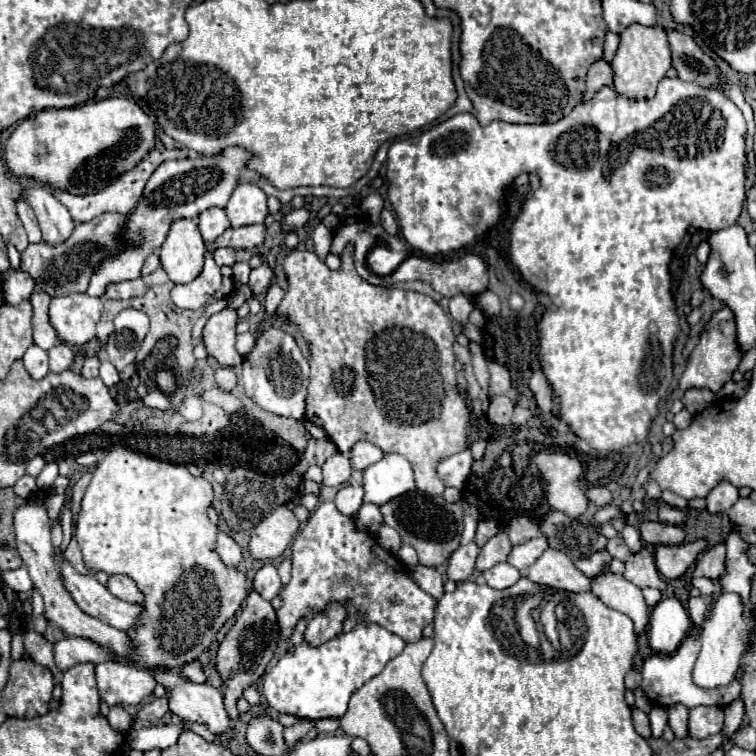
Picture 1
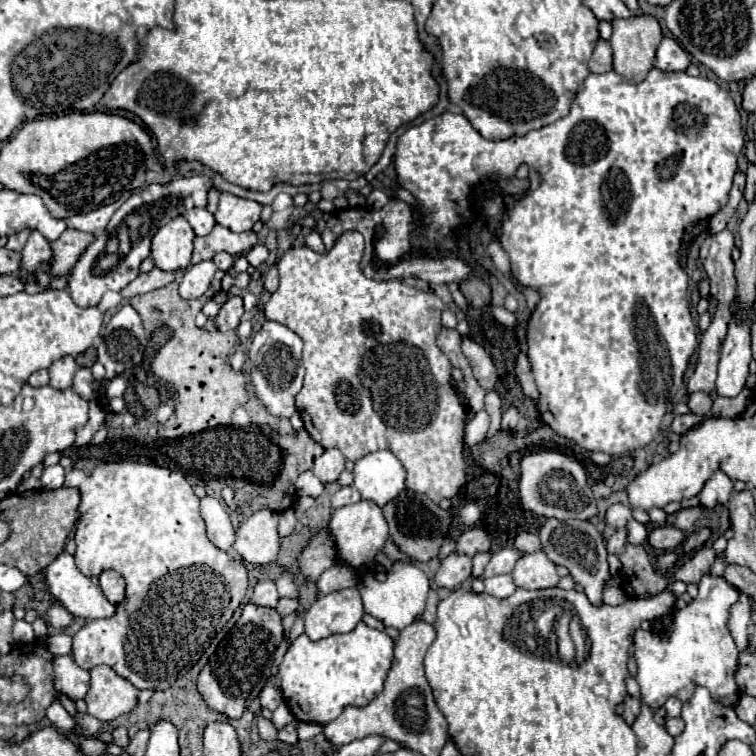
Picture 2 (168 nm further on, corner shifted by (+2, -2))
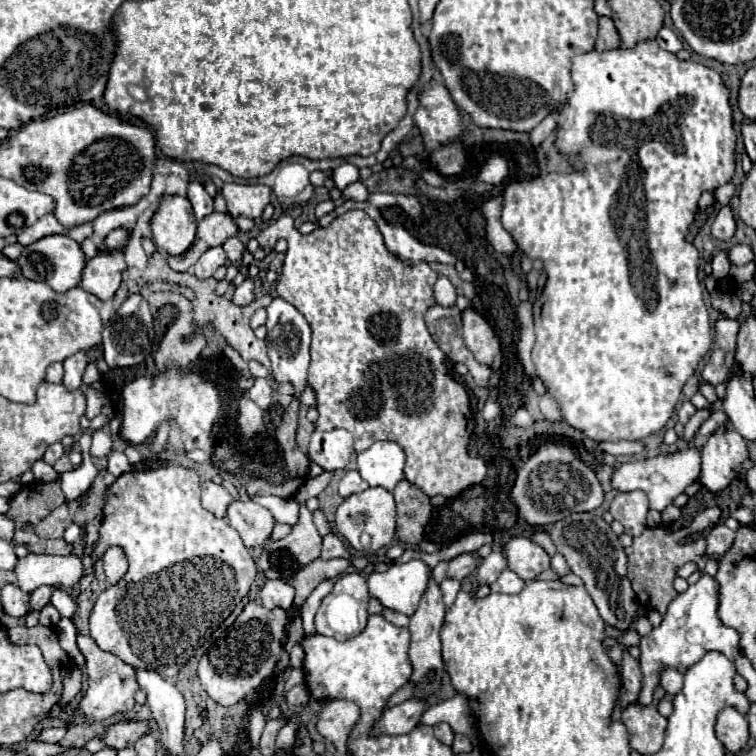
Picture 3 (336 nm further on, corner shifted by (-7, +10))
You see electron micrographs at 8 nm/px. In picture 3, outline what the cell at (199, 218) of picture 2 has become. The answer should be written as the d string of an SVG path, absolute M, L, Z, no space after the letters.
M191 182L189 184L187 198L193 204L193 212L195 212L197 220L203 220L205 216L209 216L213 212L213 198L205 192L205 188L203 188L201 182Z

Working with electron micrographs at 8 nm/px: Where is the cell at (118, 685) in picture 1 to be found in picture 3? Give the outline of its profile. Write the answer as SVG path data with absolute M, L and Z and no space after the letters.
M77 634L77 644L87 660L87 676L89 676L89 688L83 692L83 700L77 710L83 712L91 722L131 712L135 706L135 692L139 690L139 684L135 680L135 670L115 654L97 648L97 644L89 636Z

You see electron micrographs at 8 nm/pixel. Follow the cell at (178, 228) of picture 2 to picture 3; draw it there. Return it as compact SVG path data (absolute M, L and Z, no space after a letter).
M165 196L151 218L151 232L157 250L183 254L195 238L197 220L191 202L183 196Z

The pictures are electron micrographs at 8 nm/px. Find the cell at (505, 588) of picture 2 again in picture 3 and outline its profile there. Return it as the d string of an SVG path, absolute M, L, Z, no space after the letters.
M509 568L501 572L501 576L495 580L495 584L491 584L493 592L505 592L505 594L517 594L521 592L525 586L523 580L519 580L519 576L515 576L515 572L511 572Z

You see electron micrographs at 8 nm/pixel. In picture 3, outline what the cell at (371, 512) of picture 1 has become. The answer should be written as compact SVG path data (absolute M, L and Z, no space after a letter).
M367 488L345 498L335 512L335 528L361 554L373 554L381 548L387 548L393 542L397 530L393 496L385 488Z

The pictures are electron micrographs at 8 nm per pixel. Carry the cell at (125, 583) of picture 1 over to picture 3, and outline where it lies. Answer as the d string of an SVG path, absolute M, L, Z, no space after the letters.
M117 546L109 548L103 556L103 566L105 566L105 574L107 574L107 580L109 584L117 584L125 574L127 574L127 558L125 558L125 552Z

